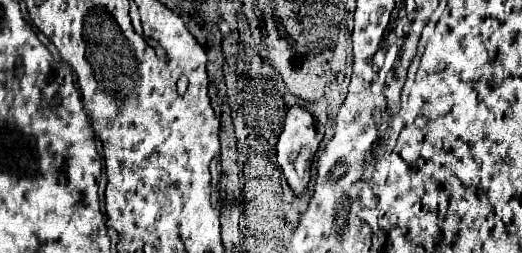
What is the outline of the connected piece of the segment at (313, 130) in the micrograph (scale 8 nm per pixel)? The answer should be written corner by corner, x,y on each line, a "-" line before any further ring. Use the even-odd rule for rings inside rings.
290,106
290,110
286,110
284,128
278,138
276,150
278,150
278,164
296,194
302,194
310,182
310,164
312,164
310,160
314,160
322,138
324,138
324,126
304,106

